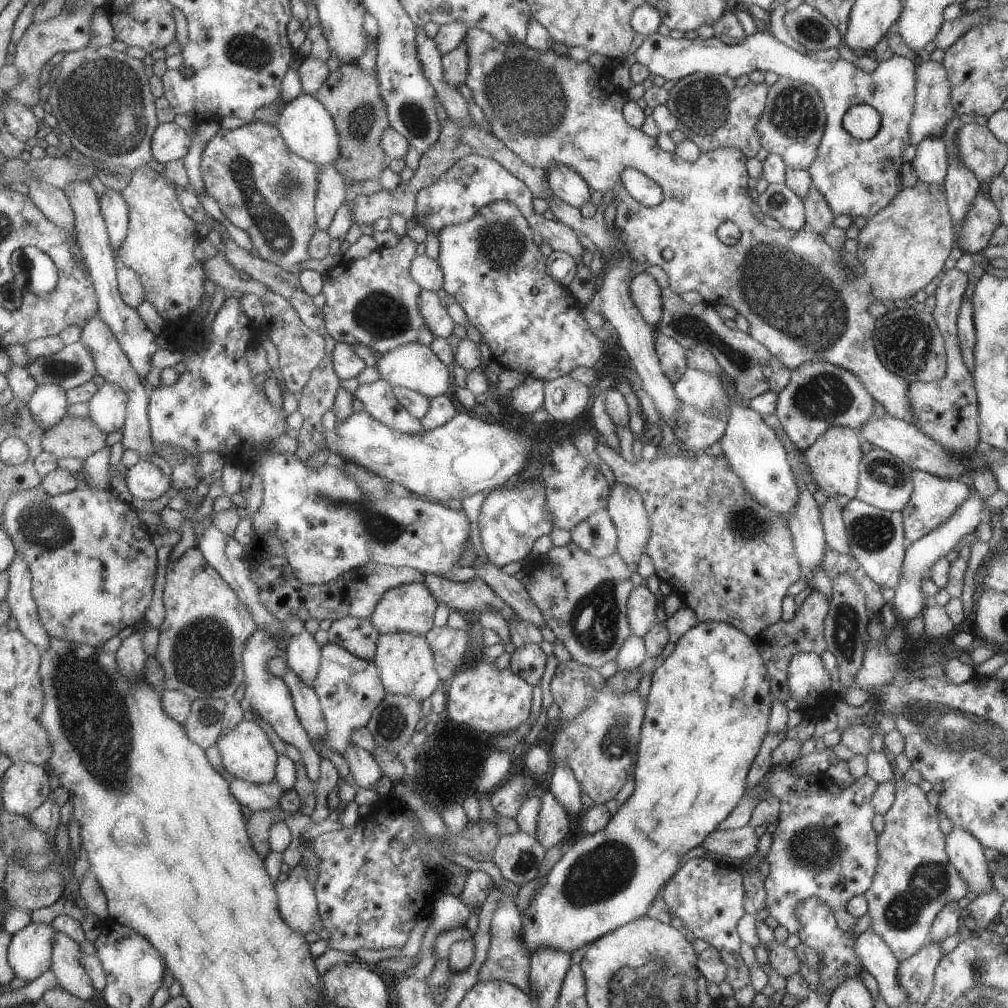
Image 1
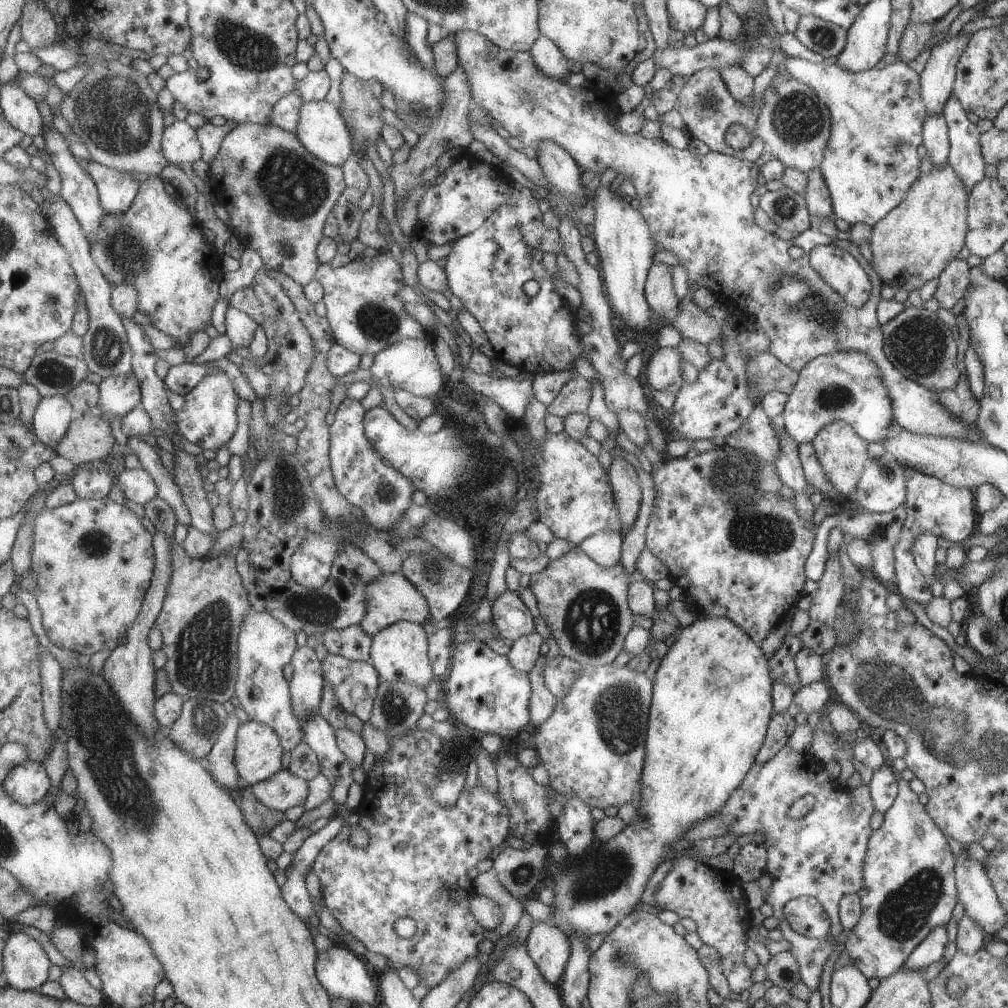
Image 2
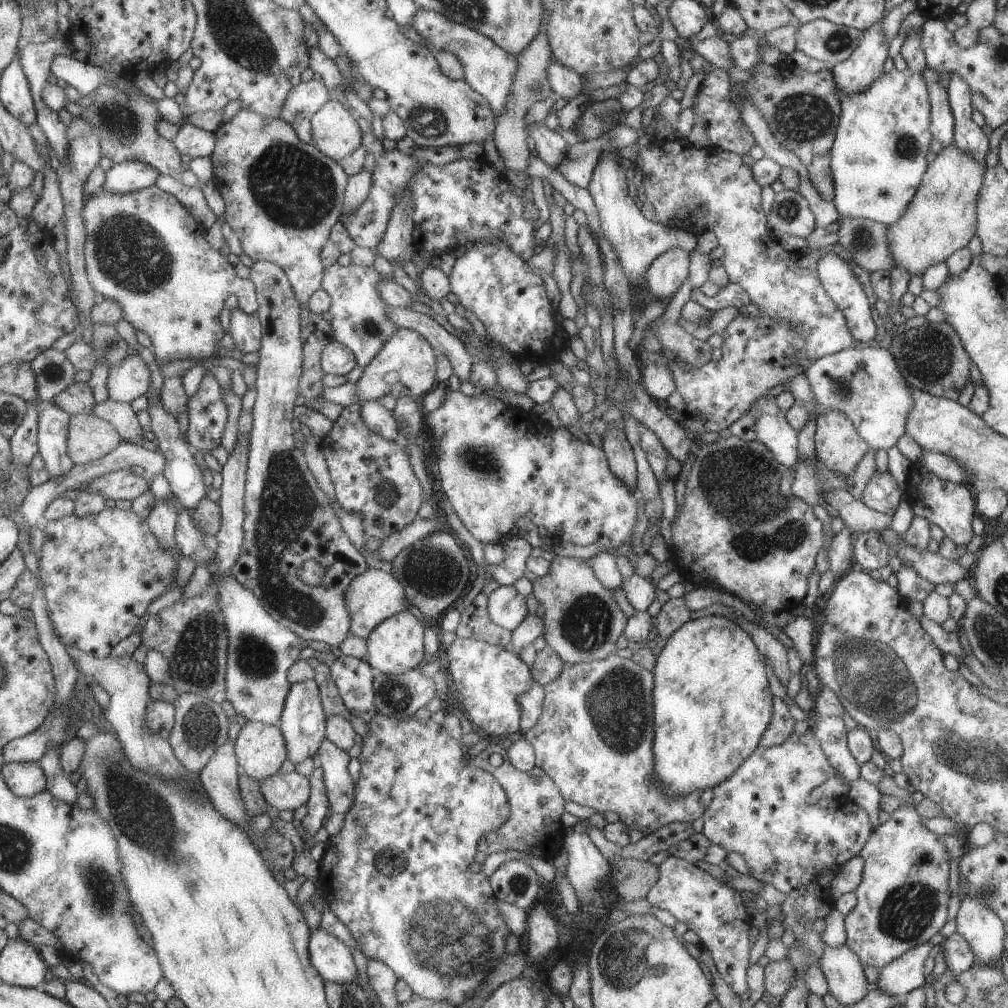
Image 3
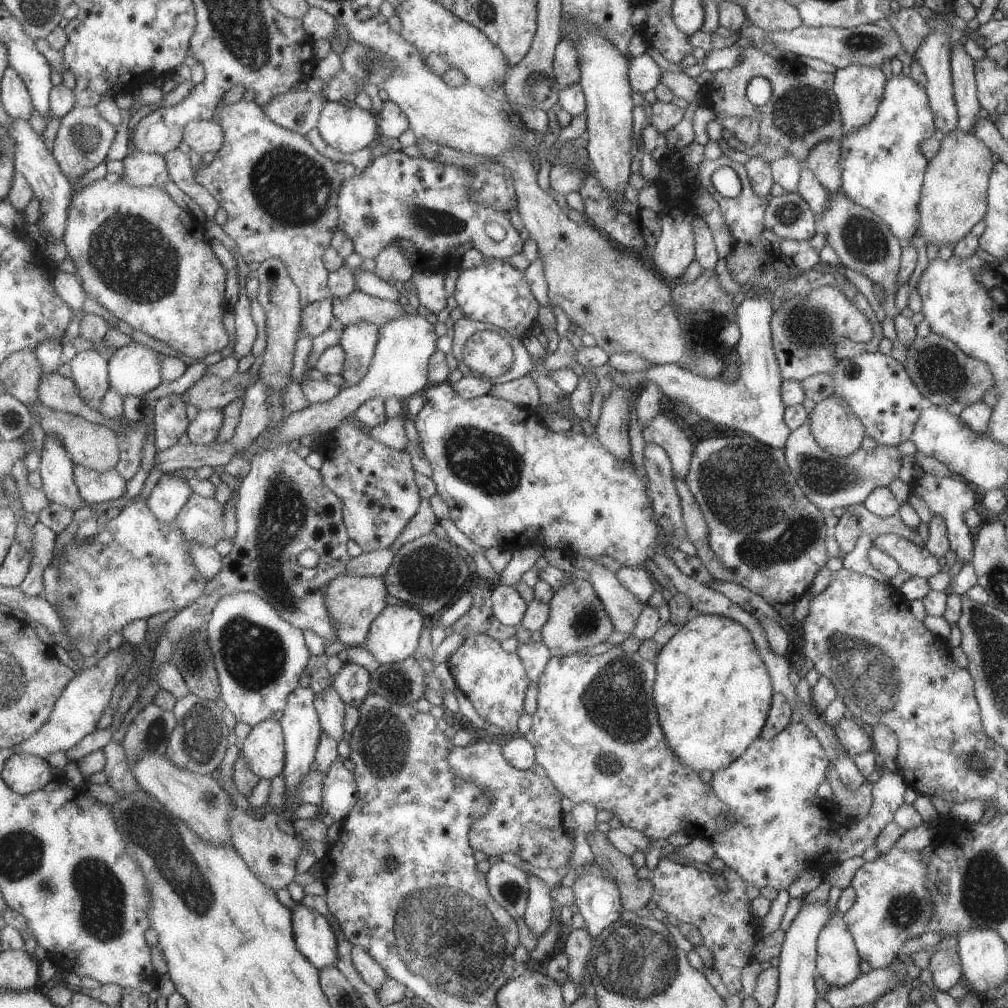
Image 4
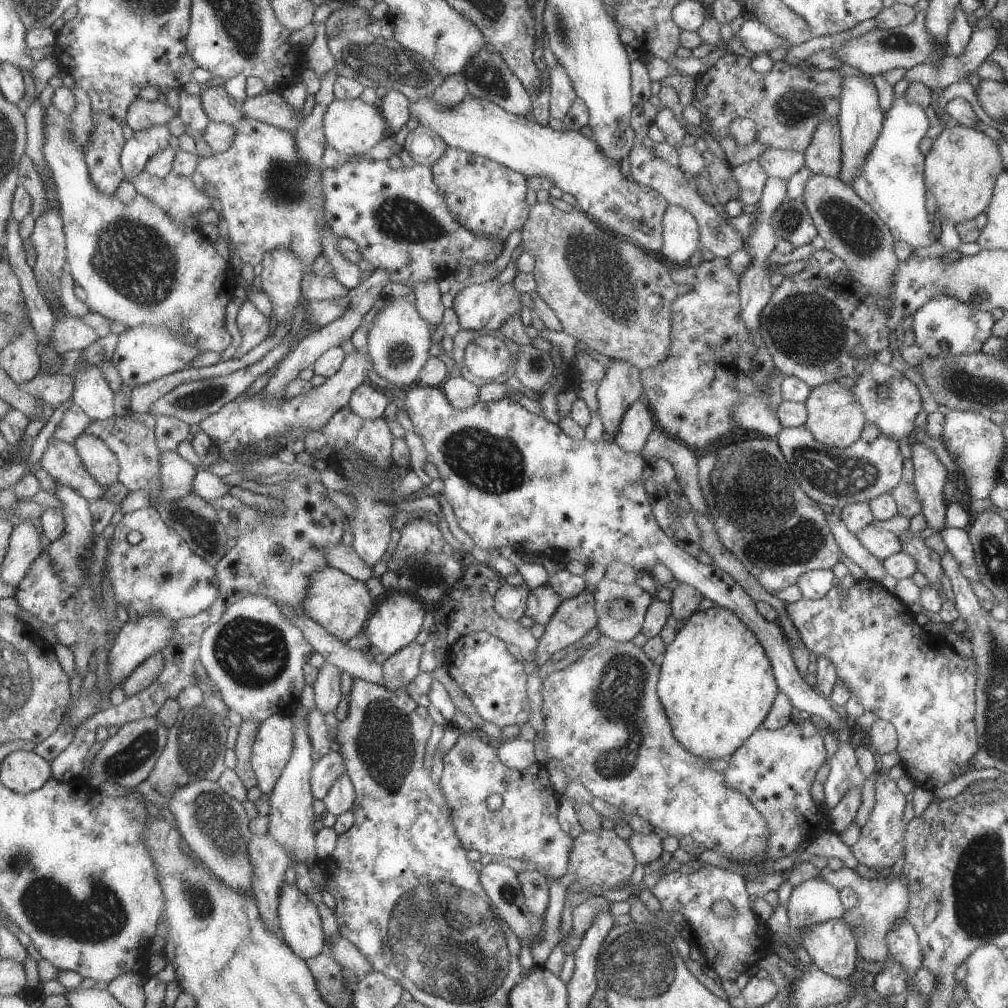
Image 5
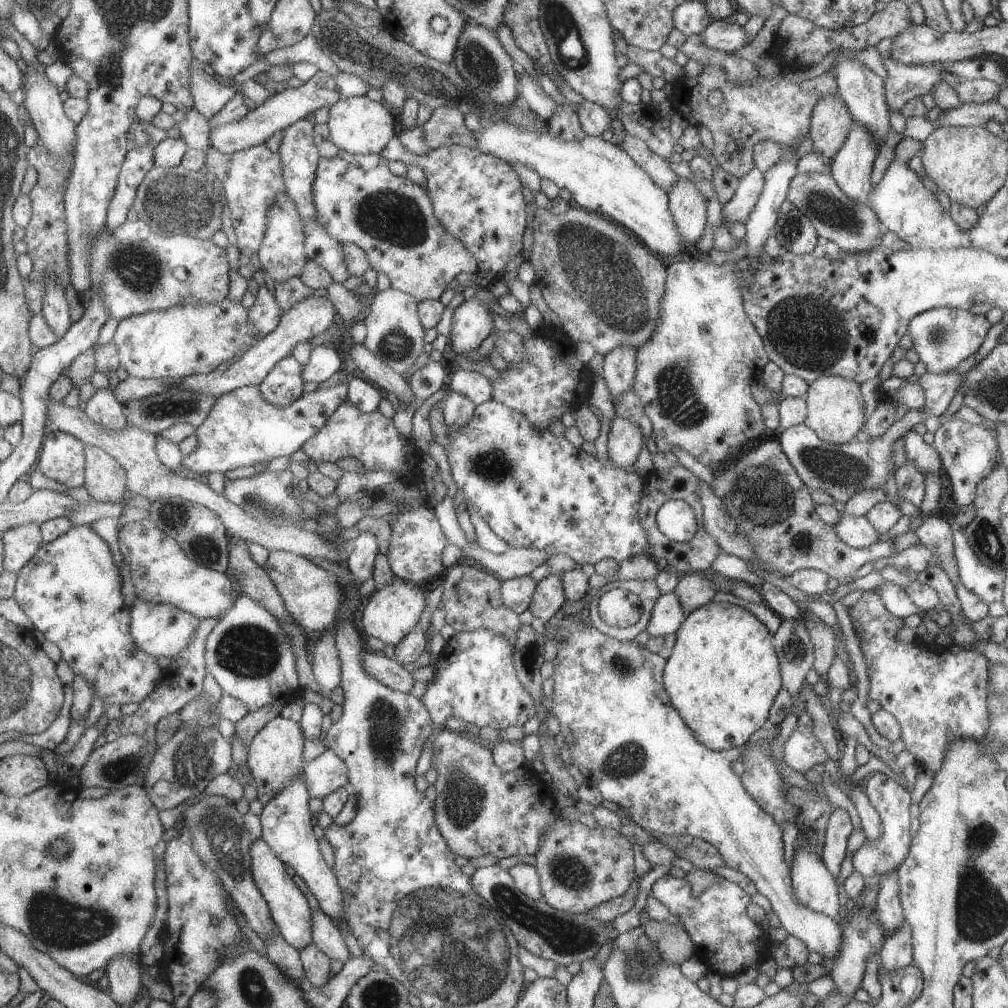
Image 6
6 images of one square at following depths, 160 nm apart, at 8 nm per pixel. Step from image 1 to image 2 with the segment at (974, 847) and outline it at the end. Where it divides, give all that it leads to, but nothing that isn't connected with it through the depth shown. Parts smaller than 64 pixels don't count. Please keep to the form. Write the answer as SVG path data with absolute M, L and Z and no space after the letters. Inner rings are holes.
M963 846L963 852L956 860L953 859L953 862L952 869L956 884L956 900L961 903L965 916L981 929L986 941L998 940L997 931L1003 928L1005 924L1006 912L999 904L982 864L975 859L968 858L965 846Z

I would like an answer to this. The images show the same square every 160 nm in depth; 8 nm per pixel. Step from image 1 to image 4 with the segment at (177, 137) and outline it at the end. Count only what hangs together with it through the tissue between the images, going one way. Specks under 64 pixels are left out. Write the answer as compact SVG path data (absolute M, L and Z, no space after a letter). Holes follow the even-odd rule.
M213 119L192 120L184 128L184 142L200 156L219 152L225 141L224 128Z

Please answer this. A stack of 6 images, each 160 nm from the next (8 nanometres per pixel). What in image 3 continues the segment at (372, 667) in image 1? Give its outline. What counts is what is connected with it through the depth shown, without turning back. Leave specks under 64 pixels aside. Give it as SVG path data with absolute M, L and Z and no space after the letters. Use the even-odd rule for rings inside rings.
M342 654L330 669L349 714L368 723L376 713L372 689L375 675L369 661Z

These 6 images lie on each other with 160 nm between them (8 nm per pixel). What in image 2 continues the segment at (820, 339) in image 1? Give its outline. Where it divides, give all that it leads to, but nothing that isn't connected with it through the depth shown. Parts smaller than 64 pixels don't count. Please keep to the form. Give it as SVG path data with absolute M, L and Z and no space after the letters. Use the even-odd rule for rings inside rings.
M463 29L460 31L455 31L454 33L443 32L443 34L445 36L447 36L447 34L451 34L450 37L454 42L454 45L456 46L458 66L461 67L463 69L463 72L465 73L470 88L470 95L472 96L473 100L473 105L476 105L483 111L486 111L487 115L493 118L496 124L509 132L511 137L515 136L515 138L521 141L525 147L524 152L529 153L529 150L533 149L533 153L535 153L538 142L541 142L541 140L543 139L554 140L556 143L559 143L559 146L562 146L573 157L573 160L578 164L582 172L595 172L595 175L600 175L602 172L604 172L606 168L612 168L617 173L623 174L625 176L625 179L627 179L636 190L637 198L635 199L635 201L637 200L641 206L638 209L638 213L641 213L641 216L645 219L645 222L647 223L648 229L652 234L652 239L655 243L656 250L662 251L663 249L667 249L676 254L679 260L679 264L682 264L683 270L687 270L688 272L688 287L690 286L690 284L694 284L695 288L703 286L715 296L717 301L723 302L725 306L747 308L751 316L755 319L758 327L770 340L770 347L768 352L775 356L777 360L780 360L783 364L785 364L785 366L788 366L790 369L796 370L798 372L798 370L801 370L801 368L803 368L805 364L807 364L810 360L813 360L813 358L819 355L830 355L831 353L837 351L864 352L873 359L873 362L880 370L882 383L888 390L888 395L891 401L893 418L897 422L897 424L901 426L902 429L908 430L910 433L918 435L931 435L934 437L952 438L967 441L970 443L985 442L981 431L977 428L977 425L975 423L967 424L958 416L951 414L938 401L938 396L935 391L929 390L928 388L925 388L924 386L921 386L920 384L917 384L916 382L905 378L905 375L902 375L901 371L898 371L887 360L887 357L884 355L882 349L882 328L881 325L878 323L878 318L876 315L876 306L881 300L881 298L879 297L879 290L881 290L881 286L883 285L882 280L880 279L880 276L875 272L874 268L869 264L869 262L867 262L867 260L859 253L859 249L857 248L856 244L848 241L847 244L845 244L845 246L847 246L847 252L849 252L849 254L851 254L851 256L853 256L853 258L855 258L855 260L860 264L860 267L866 272L870 282L870 295L868 298L868 302L863 304L863 306L858 309L849 306L849 304L847 304L828 284L825 284L821 280L821 277L810 267L808 261L808 254L814 246L835 245L835 242L837 241L835 238L821 234L817 230L816 226L814 226L807 230L804 230L802 233L792 236L792 238L788 241L784 241L775 237L773 233L767 233L764 229L761 229L758 225L755 224L755 221L753 221L753 211L755 207L753 191L755 190L755 188L757 188L757 186L759 186L759 184L757 183L757 176L759 176L760 172L758 171L758 166L754 161L744 161L729 155L724 155L713 151L708 151L703 156L696 156L691 153L687 148L679 150L671 147L661 138L648 139L644 136L641 136L639 133L624 135L623 133L620 133L615 126L617 116L620 114L620 112L615 105L616 94L614 92L611 92L611 90L598 89L596 85L593 84L593 82L584 83L583 85L579 85L575 88L569 88L565 79L563 81L558 81L549 77L545 77L544 74L537 68L537 66L535 66L535 63L533 62L533 59L531 58L529 52L503 50L502 48L495 46L492 42L489 42L488 38L485 38L485 36L483 35L477 34L475 31ZM791 246L798 246L799 248L801 248L803 254L800 258L793 259L791 258L791 256L789 256L787 250L789 250Z

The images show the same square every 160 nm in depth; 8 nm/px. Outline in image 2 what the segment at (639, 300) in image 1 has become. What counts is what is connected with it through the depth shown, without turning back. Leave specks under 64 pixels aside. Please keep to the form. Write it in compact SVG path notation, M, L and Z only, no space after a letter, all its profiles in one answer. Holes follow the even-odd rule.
M657 261L649 267L644 284L644 297L654 314L667 318L671 323L677 316L679 299L673 293L670 268Z

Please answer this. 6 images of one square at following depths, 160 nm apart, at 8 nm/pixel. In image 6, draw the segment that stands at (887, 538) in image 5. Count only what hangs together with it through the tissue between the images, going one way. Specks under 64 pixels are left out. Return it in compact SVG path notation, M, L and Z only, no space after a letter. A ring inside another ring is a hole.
M841 512L832 529L841 542L854 549L865 548L879 541L878 532L863 515L845 515Z

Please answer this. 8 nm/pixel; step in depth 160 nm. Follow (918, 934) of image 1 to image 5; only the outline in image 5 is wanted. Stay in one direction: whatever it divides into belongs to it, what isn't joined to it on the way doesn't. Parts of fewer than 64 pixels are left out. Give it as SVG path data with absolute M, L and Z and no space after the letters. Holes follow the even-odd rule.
M825 865L818 875L831 883L836 889L849 887L858 896L857 904L845 911L842 919L849 926L856 926L860 930L858 943L860 944L855 951L860 954L867 962L884 963L890 956L884 938L892 924L899 919L903 920L906 906L908 905L908 892L904 885L902 872L893 878L879 877L878 879L863 879L858 870L850 871L848 868L841 867L837 871L830 870Z

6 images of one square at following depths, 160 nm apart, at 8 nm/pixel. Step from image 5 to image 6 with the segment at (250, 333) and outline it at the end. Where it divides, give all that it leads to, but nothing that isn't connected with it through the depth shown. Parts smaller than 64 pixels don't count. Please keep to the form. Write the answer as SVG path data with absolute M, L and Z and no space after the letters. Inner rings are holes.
M266 285L259 286L255 303L250 307L250 319L263 336L266 337L279 326L283 313L274 292Z

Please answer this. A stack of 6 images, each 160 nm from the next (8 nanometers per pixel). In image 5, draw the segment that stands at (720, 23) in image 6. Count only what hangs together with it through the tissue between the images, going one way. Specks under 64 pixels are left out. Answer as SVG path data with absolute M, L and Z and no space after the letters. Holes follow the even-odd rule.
M746 15L739 30L734 32L733 36L741 42L743 48L757 54L767 54L769 50L778 46L786 46L786 41L750 15Z

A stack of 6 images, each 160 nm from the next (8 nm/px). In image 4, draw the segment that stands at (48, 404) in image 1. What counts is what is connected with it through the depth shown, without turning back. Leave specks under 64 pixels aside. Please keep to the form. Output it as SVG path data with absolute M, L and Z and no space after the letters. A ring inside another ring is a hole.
M48 439L41 453L39 470L44 478L43 490L51 503L65 505L71 510L79 510L86 504L77 484L73 462L66 446L57 440Z

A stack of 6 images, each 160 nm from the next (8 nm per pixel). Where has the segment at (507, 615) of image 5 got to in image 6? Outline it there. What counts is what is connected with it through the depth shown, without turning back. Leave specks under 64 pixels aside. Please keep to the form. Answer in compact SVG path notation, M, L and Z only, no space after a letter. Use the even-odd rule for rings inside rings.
M529 575L500 581L502 603L516 615L521 614L528 608L536 586Z

